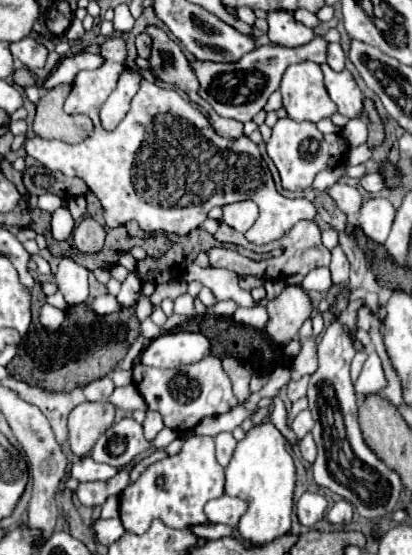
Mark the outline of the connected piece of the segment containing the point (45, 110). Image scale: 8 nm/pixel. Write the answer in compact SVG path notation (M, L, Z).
M57 85L45 91L37 103L37 115L33 119L35 135L43 139L59 139L65 143L79 143L91 131L93 123L85 115L67 115L63 111L63 101L67 99L71 85Z

